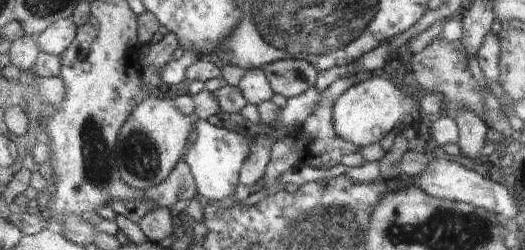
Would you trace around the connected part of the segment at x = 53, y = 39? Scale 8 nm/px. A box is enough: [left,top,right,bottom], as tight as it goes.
[37,17,77,56]

